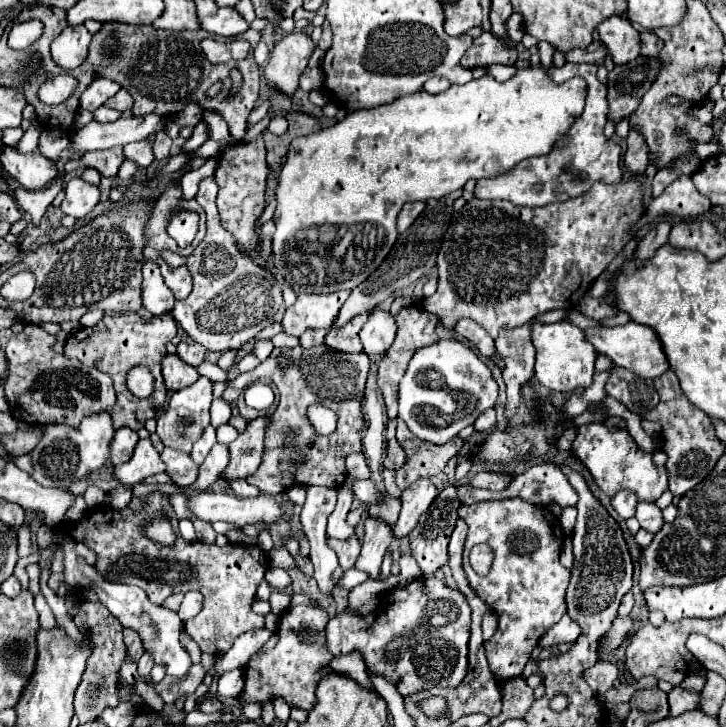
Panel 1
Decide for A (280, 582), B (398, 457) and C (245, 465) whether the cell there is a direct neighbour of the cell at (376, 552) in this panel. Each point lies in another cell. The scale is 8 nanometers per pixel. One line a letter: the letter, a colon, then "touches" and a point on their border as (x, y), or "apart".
A: apart
B: apart
C: apart

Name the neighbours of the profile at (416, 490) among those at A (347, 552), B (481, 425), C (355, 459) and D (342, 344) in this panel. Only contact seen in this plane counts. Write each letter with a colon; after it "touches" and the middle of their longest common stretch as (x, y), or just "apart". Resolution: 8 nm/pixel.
A: apart
B: apart
C: apart
D: apart

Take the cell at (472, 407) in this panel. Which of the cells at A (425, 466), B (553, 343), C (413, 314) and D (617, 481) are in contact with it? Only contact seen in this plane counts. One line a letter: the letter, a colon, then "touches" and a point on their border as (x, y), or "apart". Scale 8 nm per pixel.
A: touches (422, 439)
B: apart
C: touches (405, 372)
D: apart

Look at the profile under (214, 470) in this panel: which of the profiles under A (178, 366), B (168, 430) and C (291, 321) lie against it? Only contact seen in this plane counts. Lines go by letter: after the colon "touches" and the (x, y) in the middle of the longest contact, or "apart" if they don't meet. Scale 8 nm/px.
A: apart
B: apart
C: apart

